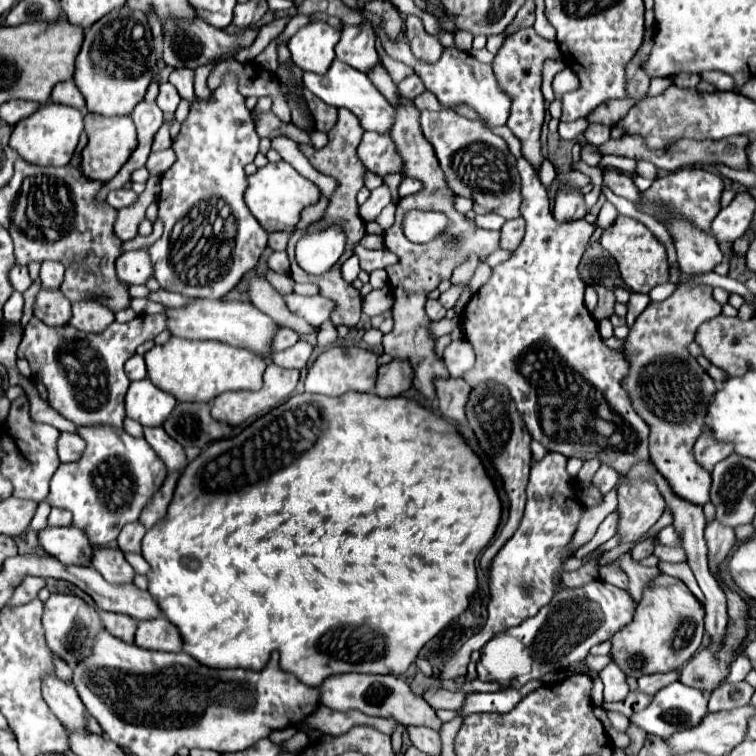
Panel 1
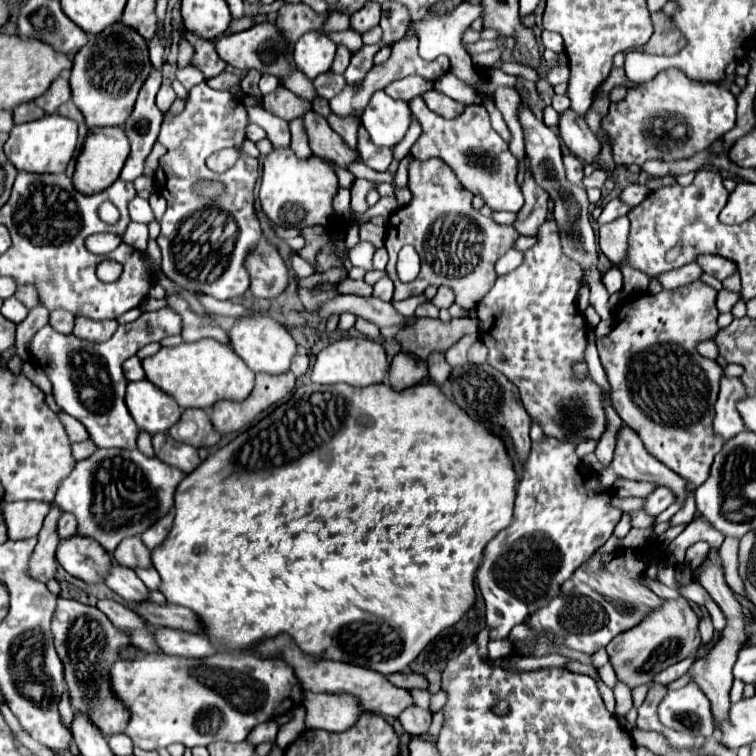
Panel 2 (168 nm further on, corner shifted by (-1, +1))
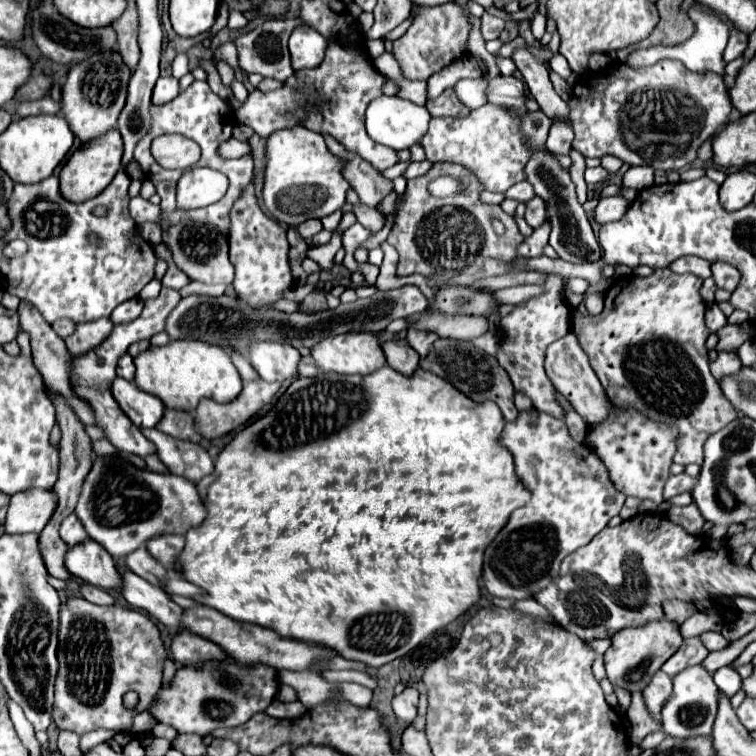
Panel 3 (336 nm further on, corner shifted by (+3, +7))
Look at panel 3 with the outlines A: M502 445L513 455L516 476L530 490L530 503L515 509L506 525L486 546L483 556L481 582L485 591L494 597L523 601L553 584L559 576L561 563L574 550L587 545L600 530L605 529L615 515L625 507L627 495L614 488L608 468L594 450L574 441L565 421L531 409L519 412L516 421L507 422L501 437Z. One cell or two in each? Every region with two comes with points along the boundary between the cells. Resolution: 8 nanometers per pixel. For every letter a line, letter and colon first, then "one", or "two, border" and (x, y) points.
A: one

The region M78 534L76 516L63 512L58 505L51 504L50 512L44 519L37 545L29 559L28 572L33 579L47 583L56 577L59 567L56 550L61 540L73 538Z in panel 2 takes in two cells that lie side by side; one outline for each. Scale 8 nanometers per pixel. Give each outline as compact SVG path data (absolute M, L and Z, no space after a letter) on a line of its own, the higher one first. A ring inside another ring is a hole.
M51 504L50 512L44 519L40 534L37 535L37 545L29 559L28 572L33 579L47 583L56 577L59 567L56 550L60 544L58 534L58 521L63 514L63 509Z
M63 512L58 521L58 534L60 540L73 538L78 534L78 523L76 516L70 512Z

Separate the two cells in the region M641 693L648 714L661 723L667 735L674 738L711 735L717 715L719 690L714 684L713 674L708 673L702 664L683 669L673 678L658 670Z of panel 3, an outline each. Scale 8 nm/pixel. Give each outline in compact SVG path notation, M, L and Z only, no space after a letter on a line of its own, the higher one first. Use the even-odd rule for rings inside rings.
M702 664L683 669L671 678L672 693L662 706L661 728L674 738L710 736L717 715L719 690L714 684L713 674Z
M658 670L641 692L648 714L658 723L662 721L661 709L672 693L672 688L673 683L670 676Z

